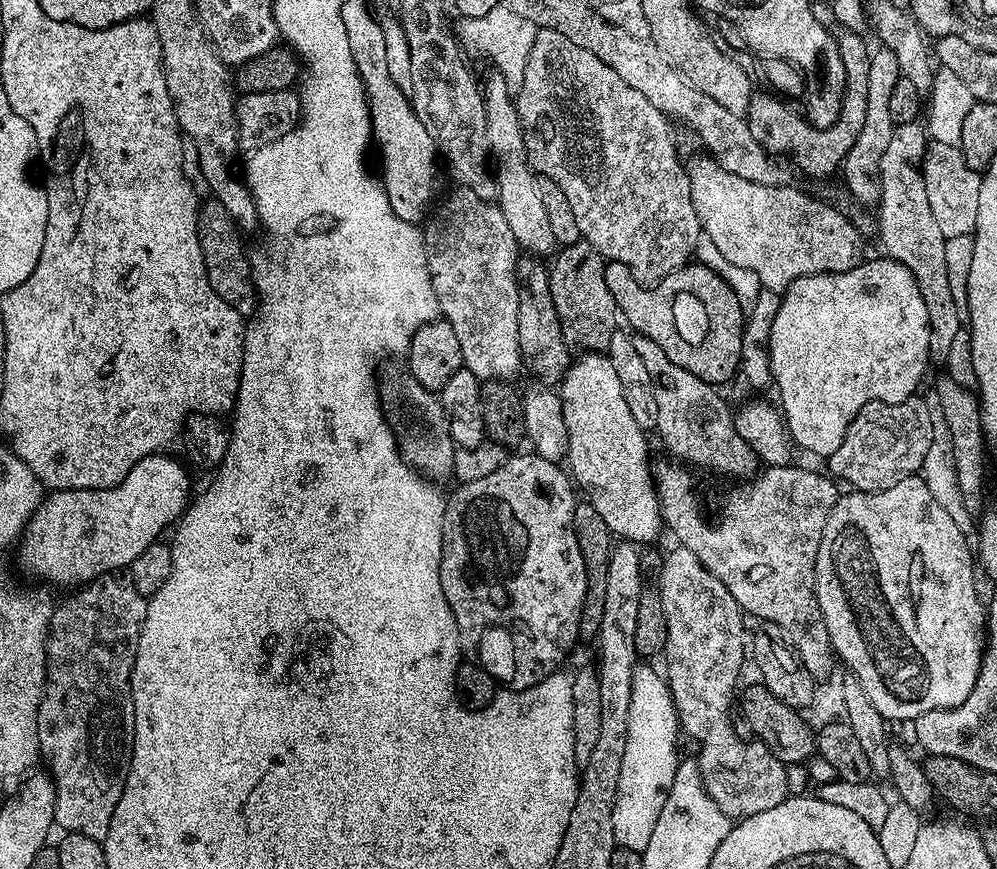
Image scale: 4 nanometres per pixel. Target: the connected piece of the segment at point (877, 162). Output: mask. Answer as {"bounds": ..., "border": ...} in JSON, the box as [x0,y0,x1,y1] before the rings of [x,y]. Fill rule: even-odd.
{"bounds":[842,46,901,204],"border":[[[880,46],[872,52],[870,58],[870,70],[868,71],[868,93],[866,94],[866,118],[862,125],[862,131],[858,133],[858,139],[854,146],[846,154],[842,165],[842,177],[853,198],[860,204],[880,203],[880,167],[882,166],[882,154],[886,154],[886,145],[890,143],[890,134],[894,125],[890,120],[890,97],[894,86],[901,78],[898,58],[890,49]]]}

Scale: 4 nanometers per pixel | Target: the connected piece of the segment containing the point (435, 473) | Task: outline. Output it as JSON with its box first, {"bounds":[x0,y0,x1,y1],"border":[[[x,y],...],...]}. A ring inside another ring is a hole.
{"bounds":[378,362,458,482],"border":[[[388,362],[379,369],[378,391],[380,403],[387,413],[388,424],[392,427],[396,442],[400,446],[400,452],[409,468],[416,469],[419,475],[428,477],[429,481],[432,482],[444,480],[448,475],[451,477],[456,470],[455,458],[458,447],[451,438],[450,422],[447,421],[447,414],[441,397],[433,389],[420,384],[412,371],[400,362]]]}

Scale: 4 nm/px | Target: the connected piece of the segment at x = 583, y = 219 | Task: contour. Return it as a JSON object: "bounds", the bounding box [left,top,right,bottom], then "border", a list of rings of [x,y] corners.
{"bounds":[514,28,702,285],"border":[[[541,28],[536,31],[534,46],[530,50],[530,58],[526,64],[526,72],[520,87],[516,90],[514,99],[526,138],[528,159],[533,169],[540,176],[548,176],[554,182],[558,182],[558,186],[562,186],[562,194],[566,194],[571,208],[574,209],[574,219],[578,221],[581,237],[595,246],[604,256],[605,261],[622,262],[636,275],[637,280],[649,285],[666,278],[674,270],[683,268],[693,259],[696,243],[702,233],[698,214],[694,214],[688,170],[685,161],[680,161],[680,156],[676,153],[676,136],[672,133],[674,124],[669,117],[654,106],[650,106],[650,102],[646,102],[646,98],[642,94],[638,94],[638,90],[634,90],[634,86],[622,82],[622,78],[618,78],[618,74],[613,68],[606,66],[606,62],[602,62],[602,58],[594,58],[594,54],[590,54],[590,50],[582,50],[582,46],[570,42],[570,38],[566,38],[566,34],[558,34],[558,30],[549,28]]]}

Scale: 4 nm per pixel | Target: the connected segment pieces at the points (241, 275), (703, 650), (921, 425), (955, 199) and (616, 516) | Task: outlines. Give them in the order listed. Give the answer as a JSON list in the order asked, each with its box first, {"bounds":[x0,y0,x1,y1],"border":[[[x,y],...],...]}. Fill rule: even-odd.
[{"bounds":[198,202,258,318],"border":[[[215,202],[205,203],[200,210],[198,230],[200,231],[202,258],[214,294],[218,294],[222,302],[234,306],[234,310],[238,310],[240,316],[245,318],[255,316],[258,293],[254,279],[254,264],[251,259],[248,261],[248,252],[244,249],[245,237],[234,222],[234,218],[230,218],[230,214],[226,212],[226,206]]]},{"bounds":[658,546,790,818],"border":[[[676,546],[664,557],[664,565],[658,574],[660,593],[662,594],[662,610],[668,612],[668,637],[662,653],[662,660],[668,663],[666,672],[666,687],[672,694],[676,704],[676,714],[680,717],[680,726],[700,743],[700,777],[704,789],[718,802],[718,810],[722,810],[730,818],[743,818],[762,814],[762,810],[774,810],[790,795],[788,789],[788,772],[786,765],[775,757],[775,754],[760,740],[749,738],[743,740],[732,729],[730,714],[734,712],[734,701],[738,687],[736,684],[744,662],[744,648],[746,652],[746,636],[740,631],[744,628],[745,617],[730,590],[698,562],[690,550]]]},{"bounds":[827,398,931,492],"border":[[[913,398],[897,404],[867,404],[862,406],[862,410],[858,410],[858,414],[850,422],[846,438],[842,438],[842,446],[838,446],[838,450],[834,450],[834,454],[827,457],[827,471],[837,481],[845,480],[849,489],[858,492],[881,492],[894,486],[894,482],[898,482],[902,477],[920,472],[926,450],[930,450],[931,437],[930,410],[923,399],[920,401],[920,398]]]},{"bounds":[922,140,981,238],"border":[[[936,140],[929,141],[922,170],[926,198],[929,199],[934,222],[937,223],[938,230],[942,231],[944,238],[971,235],[976,229],[978,218],[981,173],[971,170],[959,146]]]},{"bounds":[558,352,665,546],"border":[[[590,352],[581,357],[581,360],[573,359],[569,363],[568,373],[558,384],[562,414],[566,418],[568,431],[566,464],[571,479],[583,495],[584,492],[588,495],[585,496],[587,503],[592,504],[598,514],[602,514],[602,522],[606,522],[613,537],[637,546],[651,545],[659,538],[660,528],[662,532],[665,523],[660,512],[660,493],[654,479],[654,468],[651,463],[648,465],[645,429],[640,428],[630,414],[630,402],[626,402],[626,394],[622,390],[622,382],[618,379],[618,370],[614,370],[612,359],[607,354],[598,352]]]}]

